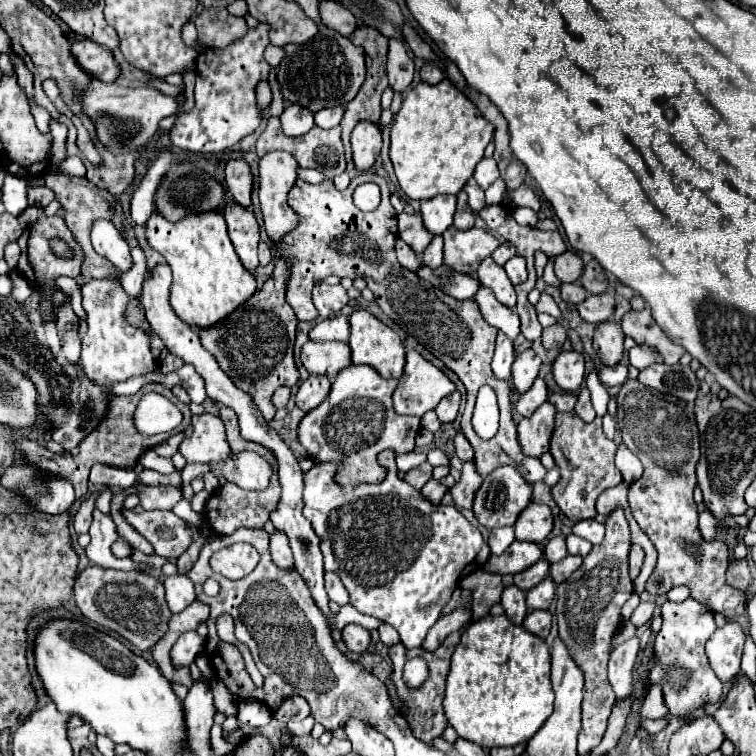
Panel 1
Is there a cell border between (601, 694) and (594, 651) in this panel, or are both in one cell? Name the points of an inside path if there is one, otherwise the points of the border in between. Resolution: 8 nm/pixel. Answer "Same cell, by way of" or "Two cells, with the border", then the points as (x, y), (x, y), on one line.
Same cell, by way of (591, 672)

